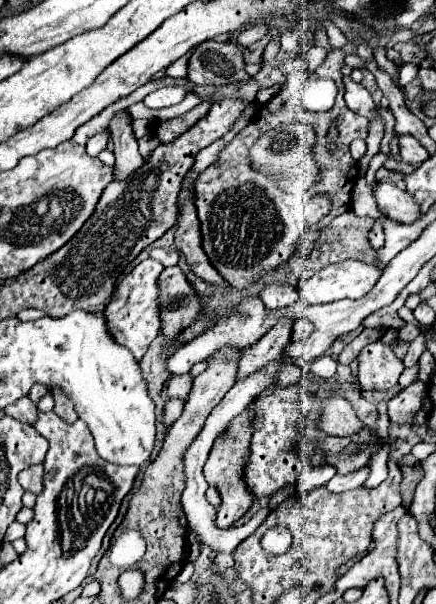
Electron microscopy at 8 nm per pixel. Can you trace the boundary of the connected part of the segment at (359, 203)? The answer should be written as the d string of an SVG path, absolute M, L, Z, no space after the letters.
M358 178L355 183L352 192L351 209L359 217L384 218L373 197L372 187L366 183L365 178Z

